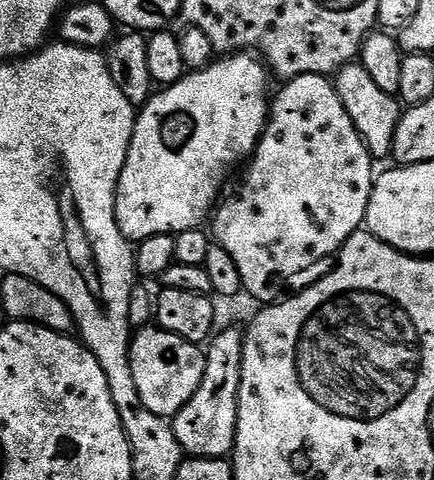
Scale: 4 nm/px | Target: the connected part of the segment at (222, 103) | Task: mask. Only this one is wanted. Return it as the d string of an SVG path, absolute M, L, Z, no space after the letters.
M226 54L206 68L191 71L177 84L155 91L148 103L141 105L114 203L114 217L127 242L187 232L211 215L227 183L226 175L239 167L238 160L249 161L266 128L272 103L269 79L268 69L257 55Z

